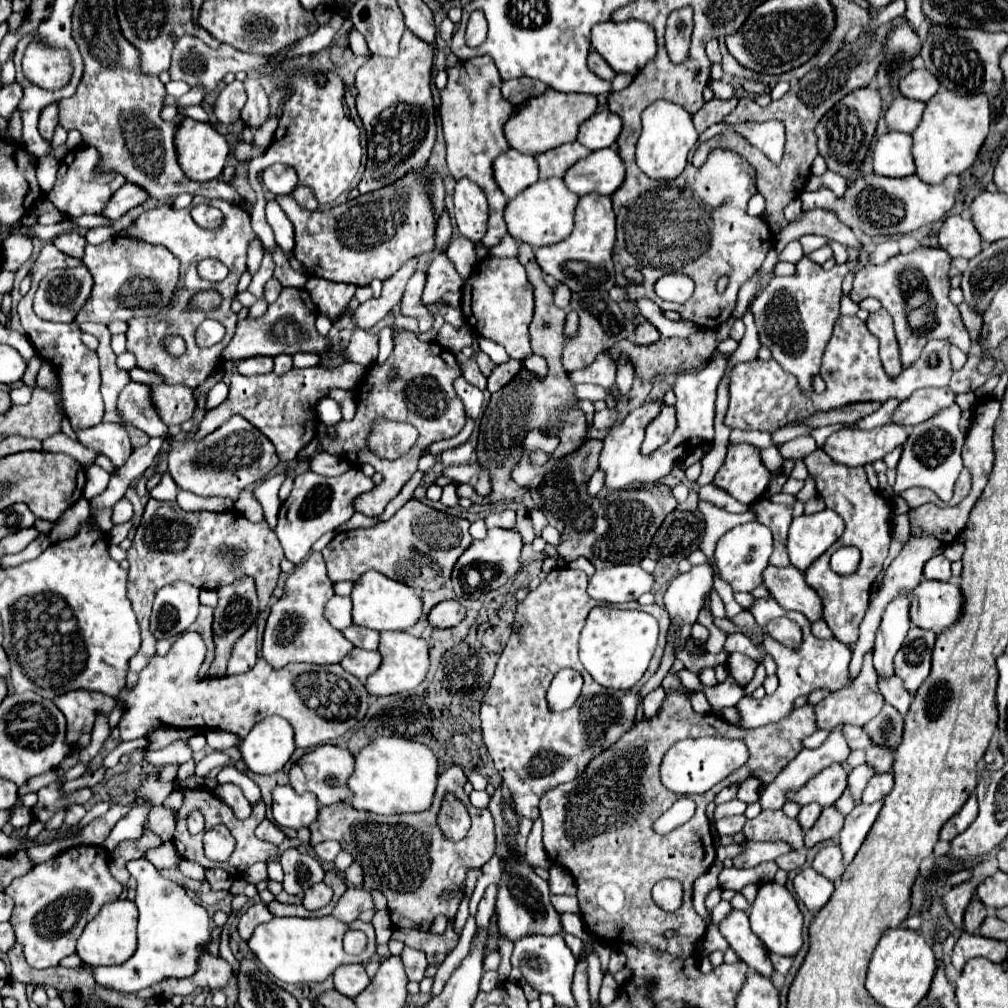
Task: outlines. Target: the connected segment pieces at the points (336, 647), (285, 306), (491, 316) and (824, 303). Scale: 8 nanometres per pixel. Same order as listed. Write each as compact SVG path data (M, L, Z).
M310 553L306 561L296 565L284 585L284 595L272 605L270 617L266 621L262 657L280 669L294 661L304 663L340 663L344 655L354 647L344 635L334 629L322 615L324 603L334 595L332 581L326 575L326 565L322 553Z
M284 289L280 293L278 301L274 301L262 317L256 317L256 319L246 317L246 319L238 321L232 341L222 351L222 363L226 363L226 361L238 363L242 359L250 359L250 357L258 357L258 355L268 355L268 357L276 357L280 353L294 355L298 351L324 353L328 347L328 339L318 335L314 321L316 321L316 305L312 303L308 291Z
M484 257L476 271L470 275L466 285L462 287L460 309L466 317L466 323L486 339L500 343L512 359L522 359L530 355L530 335L528 325L534 315L534 287L526 277L524 265L518 259L498 259Z
M802 257L796 263L796 273L788 277L774 277L770 285L752 301L752 313L756 319L760 343L772 351L772 359L788 373L798 379L798 387L804 391L812 391L812 379L820 375L820 359L822 351L832 335L832 327L840 317L840 297L842 297L842 281L850 271L850 263L834 265L830 271L824 271L818 263Z

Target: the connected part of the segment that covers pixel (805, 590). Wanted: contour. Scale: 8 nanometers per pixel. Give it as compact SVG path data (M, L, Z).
M766 567L764 585L776 597L776 603L784 609L804 613L812 623L822 619L822 599L808 587L804 575L796 567Z

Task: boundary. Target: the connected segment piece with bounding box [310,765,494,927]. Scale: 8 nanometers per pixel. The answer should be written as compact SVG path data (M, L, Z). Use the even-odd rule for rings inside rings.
M450 765L438 775L438 789L434 793L434 801L430 809L422 813L406 813L406 815L374 815L368 811L356 811L352 809L350 803L334 803L328 807L320 807L318 819L310 825L312 837L310 839L334 839L342 845L344 851L348 851L362 867L364 867L364 887L370 889L380 889L388 897L388 909L390 909L390 919L394 927L430 927L432 919L436 915L446 915L448 919L456 915L460 901L464 899L464 879L466 879L466 869L468 867L482 867L492 855L494 855L494 819L488 809L478 809L470 805L468 795L464 793L464 783L466 775L462 767ZM446 791L452 791L462 803L466 803L468 813L472 817L472 827L466 833L462 841L446 841L436 825L436 813L440 809L440 801ZM450 887L460 887L460 893L456 893L454 899L450 901L440 901L440 893Z

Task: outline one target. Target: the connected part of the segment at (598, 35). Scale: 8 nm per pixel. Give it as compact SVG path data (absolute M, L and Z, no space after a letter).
M602 21L592 27L592 47L608 61L618 73L636 75L656 53L656 37L648 23L644 21Z

